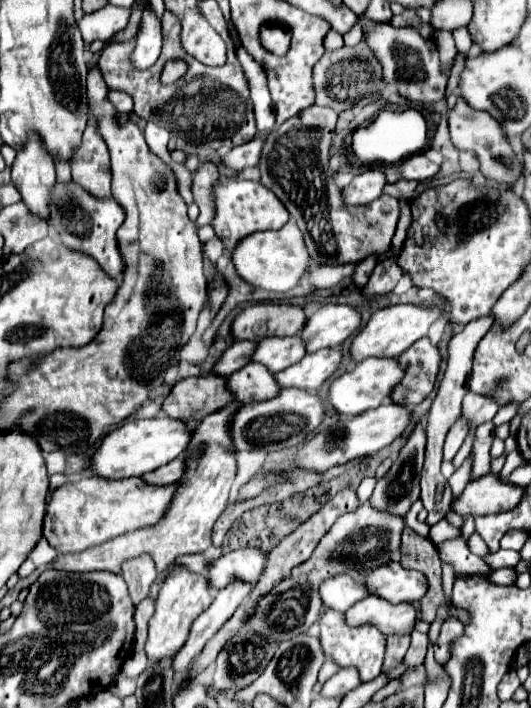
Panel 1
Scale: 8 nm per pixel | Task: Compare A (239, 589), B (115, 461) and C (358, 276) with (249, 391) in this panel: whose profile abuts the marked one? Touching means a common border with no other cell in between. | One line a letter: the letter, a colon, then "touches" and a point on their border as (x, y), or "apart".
A: apart
B: apart
C: apart

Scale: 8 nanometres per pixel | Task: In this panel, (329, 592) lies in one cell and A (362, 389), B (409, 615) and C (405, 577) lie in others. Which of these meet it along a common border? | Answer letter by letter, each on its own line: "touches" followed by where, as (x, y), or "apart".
A: apart
B: touches (355, 603)
C: touches (366, 587)

